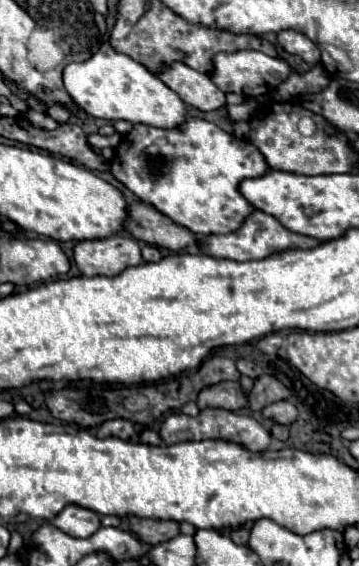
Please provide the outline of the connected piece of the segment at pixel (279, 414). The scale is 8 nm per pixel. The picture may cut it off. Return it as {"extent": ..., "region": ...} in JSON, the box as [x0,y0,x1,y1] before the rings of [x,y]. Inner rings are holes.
{"extent":[261,400,297,426],"region":[[[287,400],[269,404],[261,412],[263,412],[265,418],[275,420],[277,424],[283,424],[283,426],[289,426],[289,424],[293,424],[297,420],[297,408],[291,402],[287,402]]]}

